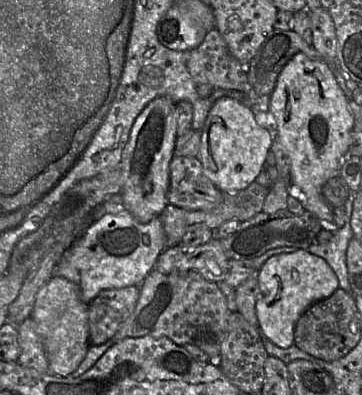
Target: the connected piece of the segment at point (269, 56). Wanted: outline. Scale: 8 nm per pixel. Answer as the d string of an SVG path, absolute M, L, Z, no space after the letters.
M274 29L268 35L246 65L248 83L259 96L252 106L253 110L268 112L269 97L277 78L285 65L297 53L328 62L312 45L292 30Z

